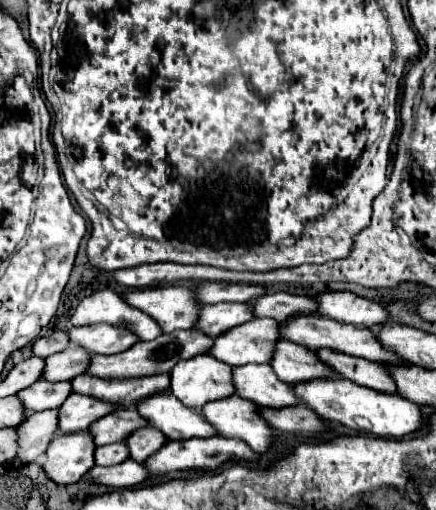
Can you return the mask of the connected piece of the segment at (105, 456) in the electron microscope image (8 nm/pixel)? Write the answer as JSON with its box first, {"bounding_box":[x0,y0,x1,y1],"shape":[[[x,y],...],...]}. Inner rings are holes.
{"bounding_box":[96,443,130,465],"shape":[[[112,443],[96,449],[96,465],[118,465],[130,457],[130,449],[124,443]]]}

